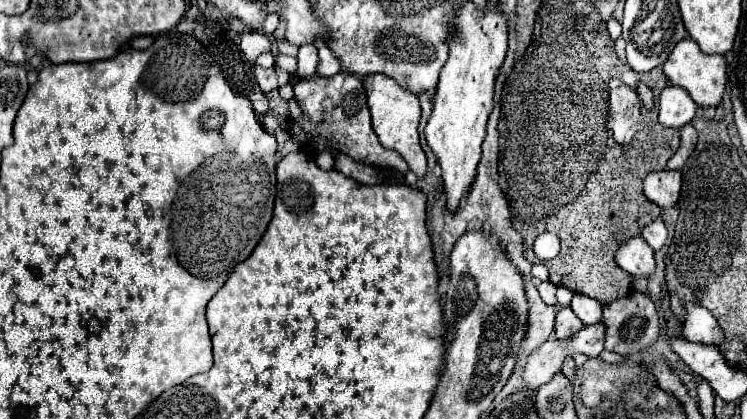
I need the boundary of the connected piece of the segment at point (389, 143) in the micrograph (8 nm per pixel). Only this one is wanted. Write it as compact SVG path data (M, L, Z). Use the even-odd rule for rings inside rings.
M367 75L363 79L363 87L367 93L367 105L371 111L371 123L373 123L373 131L379 137L379 143L385 149L393 149L397 153L401 153L401 157L407 161L409 169L417 175L423 177L427 171L427 157L419 145L419 115L421 115L421 107L419 107L419 99L417 95L403 91L393 79L389 79L387 75Z

